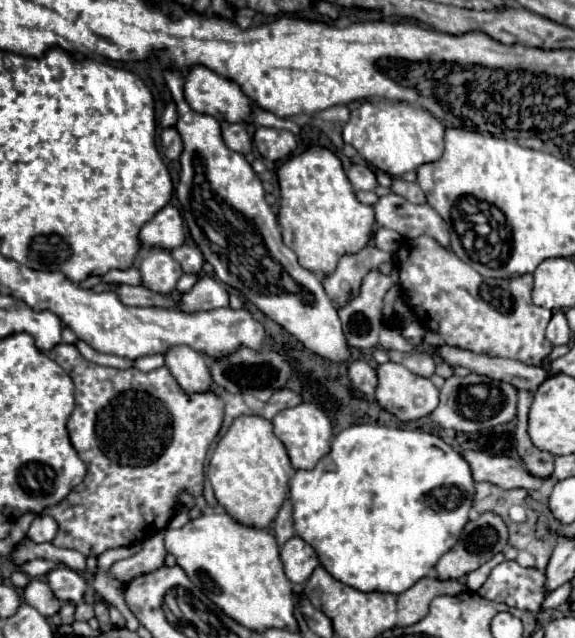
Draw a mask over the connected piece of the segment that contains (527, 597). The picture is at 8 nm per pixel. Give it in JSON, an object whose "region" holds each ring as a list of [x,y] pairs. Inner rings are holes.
{"region":[[[503,561],[499,563],[491,575],[487,577],[487,581],[479,587],[477,591],[481,597],[497,601],[497,603],[505,603],[509,607],[517,607],[517,609],[527,609],[533,613],[541,611],[543,599],[549,595],[549,591],[545,591],[545,573],[535,569],[535,567],[521,567],[517,561]]]}

